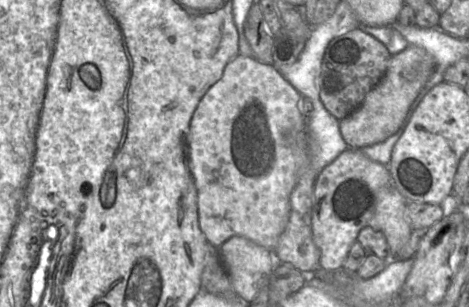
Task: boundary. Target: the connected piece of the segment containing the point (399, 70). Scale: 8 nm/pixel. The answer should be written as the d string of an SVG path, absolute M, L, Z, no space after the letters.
M412 45L392 55L383 78L369 91L357 109L339 121L340 133L348 148L359 149L378 144L395 134L434 69L433 57L423 48Z

